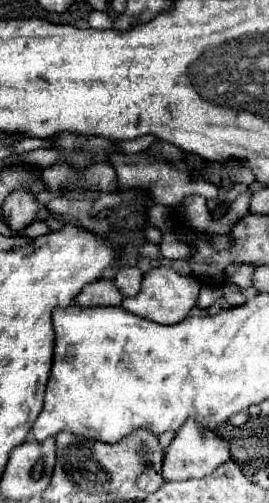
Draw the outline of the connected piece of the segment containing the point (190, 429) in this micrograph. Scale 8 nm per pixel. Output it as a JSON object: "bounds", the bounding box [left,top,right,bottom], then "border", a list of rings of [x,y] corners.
{"bounds":[163,418,229,482],"border":[[[189,418],[175,434],[171,446],[167,448],[165,464],[163,464],[163,478],[165,482],[175,480],[189,480],[189,478],[203,478],[217,470],[229,458],[229,444],[221,440],[211,428],[201,428],[193,418]]]}

